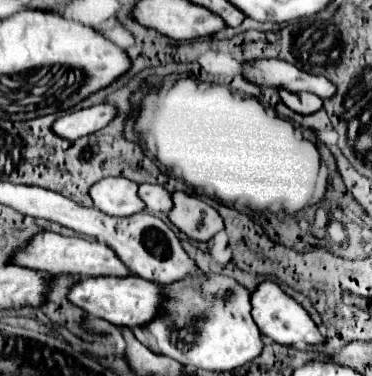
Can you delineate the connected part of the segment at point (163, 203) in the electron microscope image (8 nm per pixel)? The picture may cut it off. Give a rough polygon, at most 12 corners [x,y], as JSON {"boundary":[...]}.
{"boundary":[[140,184],[138,196],[150,212],[168,214],[170,192],[158,184]]}

